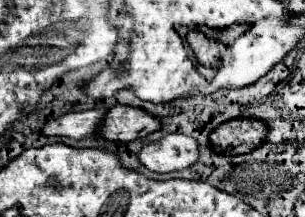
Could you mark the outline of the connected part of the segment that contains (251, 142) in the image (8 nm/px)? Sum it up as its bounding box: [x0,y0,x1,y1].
[210,117,268,155]

